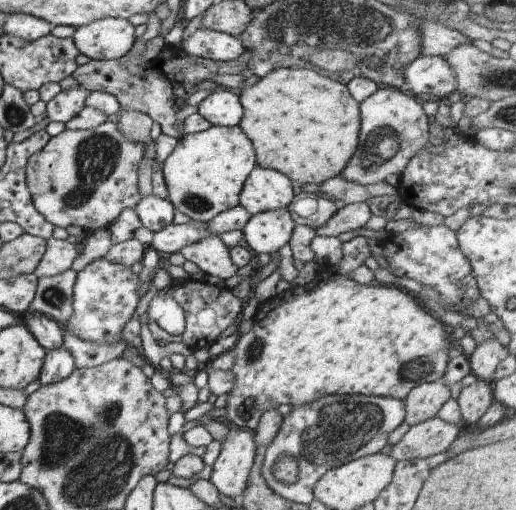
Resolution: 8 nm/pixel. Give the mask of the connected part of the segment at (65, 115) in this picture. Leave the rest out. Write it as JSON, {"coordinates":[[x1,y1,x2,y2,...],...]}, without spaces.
{"coordinates":[[79,85,75,88,61,90,46,104,46,115,51,121,67,122,77,116,86,106,87,97,91,93]]}

